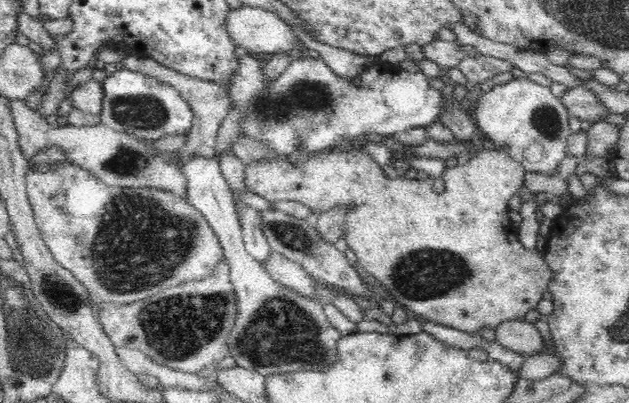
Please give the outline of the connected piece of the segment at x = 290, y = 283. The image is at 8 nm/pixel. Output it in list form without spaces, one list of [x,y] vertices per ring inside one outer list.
[[[271,250],[270,260],[263,267],[277,282],[311,300],[317,299],[318,281],[295,262]]]

